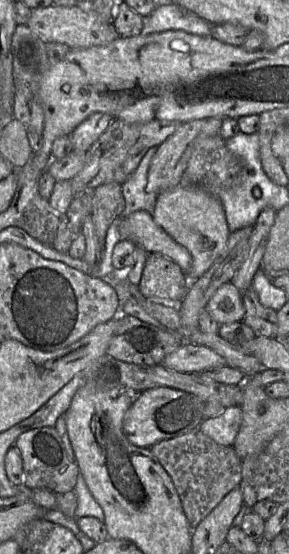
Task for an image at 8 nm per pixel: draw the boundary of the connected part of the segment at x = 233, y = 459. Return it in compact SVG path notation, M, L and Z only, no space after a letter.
M198 428L149 448L171 477L189 523L195 528L242 479L242 460L232 446L223 446Z

